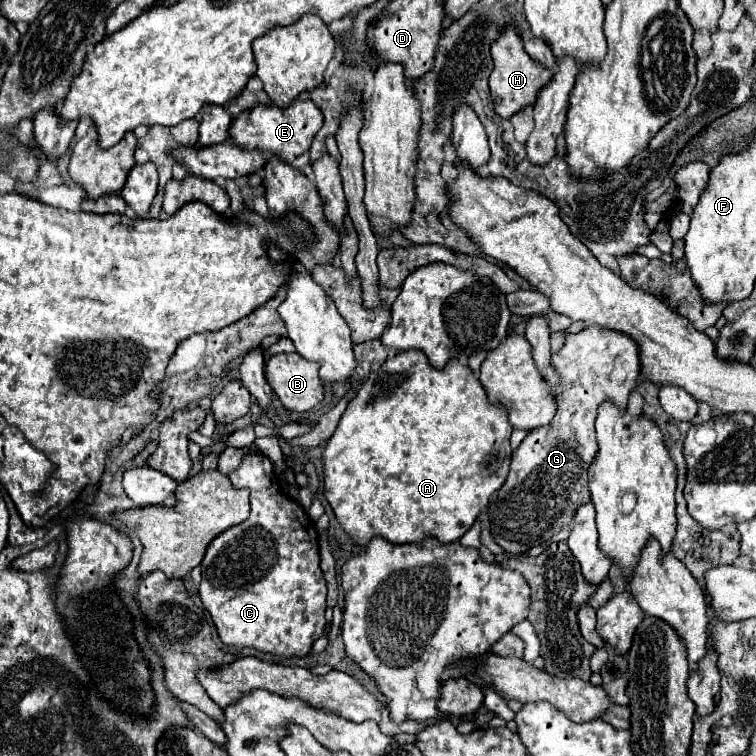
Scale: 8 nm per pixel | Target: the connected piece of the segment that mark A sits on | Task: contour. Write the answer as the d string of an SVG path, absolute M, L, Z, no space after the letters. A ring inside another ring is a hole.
M405 350L393 358L387 358L375 374L371 370L367 380L357 390L357 396L347 404L347 410L343 412L335 434L329 438L329 442L323 450L323 456L321 456L323 486L325 486L323 494L329 500L333 512L335 512L335 518L341 524L341 528L345 530L345 534L361 548L365 548L365 544L369 544L369 540L375 536L381 536L391 544L419 544L425 538L435 538L441 544L451 544L451 542L459 540L473 526L481 508L487 506L491 494L495 490L499 490L501 484L505 482L507 472L509 472L509 462L511 462L511 446L509 446L511 432L513 432L513 428L507 420L505 408L489 404L485 390L481 388L481 382L475 378L475 374L467 366L459 364L457 360L449 360L449 364L443 370L433 370L433 366L429 364L429 360L425 358L423 352Z

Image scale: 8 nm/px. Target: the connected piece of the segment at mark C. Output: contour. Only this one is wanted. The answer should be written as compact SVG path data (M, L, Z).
M249 454L243 464L229 474L237 488L251 490L251 516L219 534L207 548L201 562L203 580L199 584L199 596L209 610L219 638L227 646L255 648L275 656L301 658L311 652L313 642L325 630L325 596L327 586L319 568L319 544L317 530L307 512L289 496L283 494L273 472L273 464L263 454Z

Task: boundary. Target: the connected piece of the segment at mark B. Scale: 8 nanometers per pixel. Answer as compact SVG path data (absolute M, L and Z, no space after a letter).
M275 354L265 362L265 376L287 410L307 412L323 400L317 364L295 354Z

